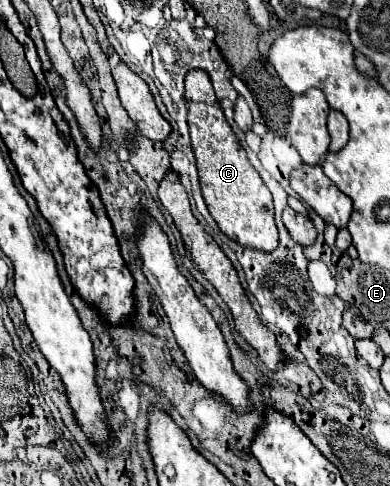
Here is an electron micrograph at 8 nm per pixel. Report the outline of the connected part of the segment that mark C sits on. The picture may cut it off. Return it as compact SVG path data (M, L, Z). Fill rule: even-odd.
M188 71L184 99L188 101L188 127L192 139L192 151L196 157L202 197L210 215L218 227L242 247L260 251L274 251L278 247L278 231L274 225L272 195L262 183L258 171L250 165L246 151L240 147L234 131L230 129L220 103L214 95L212 83L206 71Z

